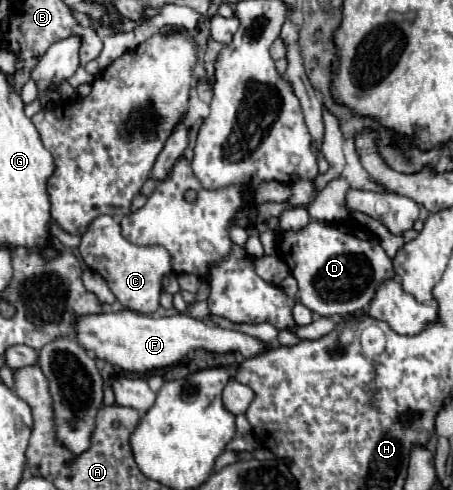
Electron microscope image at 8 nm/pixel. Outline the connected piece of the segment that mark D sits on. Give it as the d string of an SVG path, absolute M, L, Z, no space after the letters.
M311 221L305 229L297 233L285 231L281 233L281 241L279 241L279 257L283 257L283 261L289 263L289 269L293 271L293 277L299 283L299 301L321 317L345 315L365 309L371 303L371 297L375 297L375 289L383 281L395 275L393 261L387 259L387 253L383 251L379 241L369 233L365 233L357 223L331 225L331 223Z

